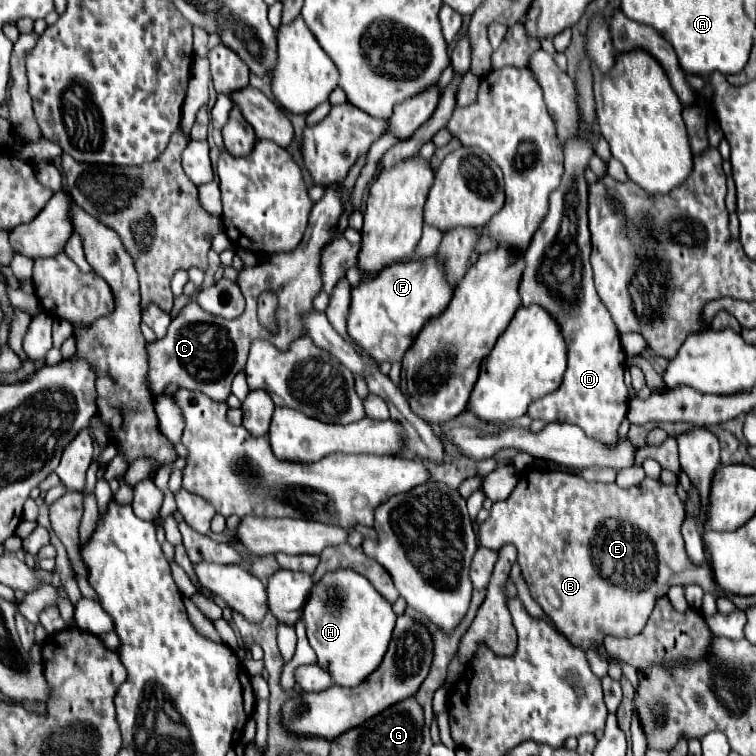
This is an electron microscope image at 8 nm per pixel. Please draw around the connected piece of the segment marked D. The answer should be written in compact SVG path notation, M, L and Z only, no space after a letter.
M572 138L572 142L564 142L564 174L562 184L550 194L550 210L536 230L528 250L524 252L526 270L520 284L520 296L522 304L540 304L544 306L554 320L562 326L564 340L568 344L568 368L564 374L562 386L532 402L528 408L528 414L532 420L544 420L544 422L566 422L576 424L584 430L588 438L594 438L604 444L612 444L618 438L618 426L626 418L628 412L628 392L624 386L624 348L620 344L620 334L606 310L606 306L600 302L598 292L594 288L592 278L592 266L590 266L590 230L588 230L588 182L584 178L584 170L588 168L588 162L594 154L594 138Z

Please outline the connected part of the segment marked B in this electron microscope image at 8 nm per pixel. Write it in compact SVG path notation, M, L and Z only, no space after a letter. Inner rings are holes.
M532 468L530 472L520 474L518 486L506 500L494 502L490 518L480 524L480 546L500 550L504 544L514 544L518 548L518 564L526 584L530 586L530 594L540 604L544 614L550 616L554 628L570 644L582 650L600 650L606 636L630 638L638 634L646 626L656 598L666 596L668 588L676 584L696 584L708 594L716 592L716 582L712 582L712 566L708 562L690 562L684 550L684 540L680 534L684 516L686 510L676 494L676 486L664 486L652 478L644 478L638 486L624 490L616 484L562 484L562 474ZM604 518L624 518L624 522L636 522L636 526L640 526L640 530L652 538L652 546L656 546L656 578L652 578L644 590L632 590L632 586L612 586L608 578L600 578L600 570L596 570L596 562L592 562L592 554L588 554L588 542L592 542L596 526L600 526Z

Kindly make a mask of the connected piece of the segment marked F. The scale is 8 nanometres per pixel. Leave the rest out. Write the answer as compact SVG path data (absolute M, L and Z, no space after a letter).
M436 256L420 262L394 264L384 268L374 280L354 286L350 292L348 336L376 362L400 364L406 350L412 346L424 322L444 312L452 298L452 288L446 282L444 266Z

